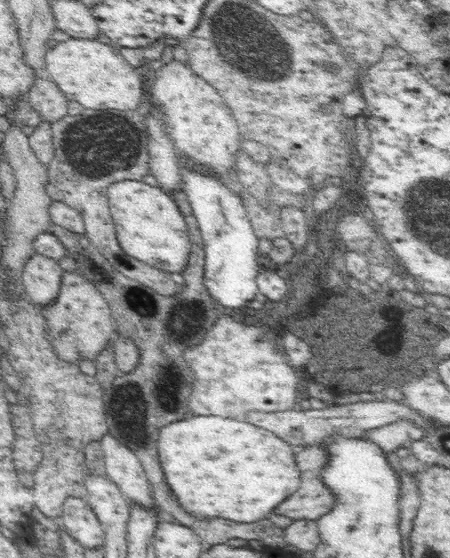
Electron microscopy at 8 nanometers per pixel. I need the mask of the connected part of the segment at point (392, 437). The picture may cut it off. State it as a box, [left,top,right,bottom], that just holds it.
[358,419,425,455]

